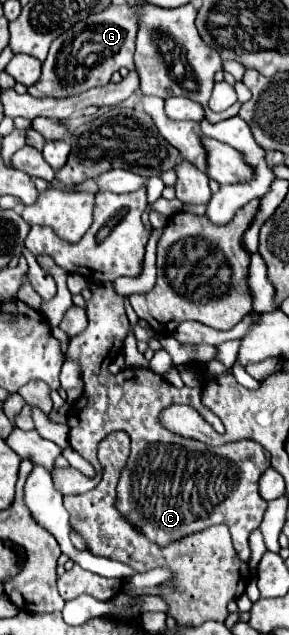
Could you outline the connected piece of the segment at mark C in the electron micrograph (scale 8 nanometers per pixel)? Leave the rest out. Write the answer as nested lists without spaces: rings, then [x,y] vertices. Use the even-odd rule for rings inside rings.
[[[112,282],[92,284],[90,290],[94,292],[92,300],[86,304],[90,324],[84,334],[70,340],[70,346],[64,352],[64,360],[80,364],[82,380],[86,384],[80,400],[76,400],[68,410],[70,446],[94,466],[98,476],[98,442],[114,430],[128,432],[132,452],[130,462],[126,462],[120,472],[116,510],[158,546],[168,546],[210,526],[224,524],[232,532],[238,556],[244,562],[250,562],[248,536],[260,526],[268,504],[258,492],[258,480],[260,474],[270,468],[270,454],[252,440],[228,442],[214,448],[166,430],[160,422],[160,414],[170,404],[188,404],[196,408],[214,426],[214,430],[224,430],[224,424],[202,404],[200,386],[174,388],[160,374],[142,368],[124,368],[118,374],[112,374],[108,370],[116,348],[112,344],[112,324],[130,324],[124,310],[124,298],[116,294]]]

